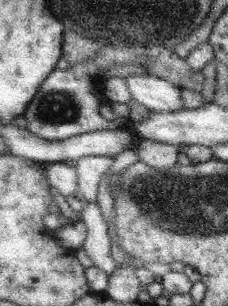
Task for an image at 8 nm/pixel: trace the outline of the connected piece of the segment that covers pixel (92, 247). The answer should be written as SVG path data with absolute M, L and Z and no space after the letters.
M82 201L80 220L86 226L86 237L80 248L85 256L91 260L94 267L99 267L109 274L116 266L109 253L110 238L108 237L108 225L105 224L96 202Z

